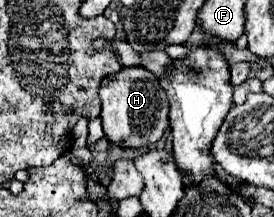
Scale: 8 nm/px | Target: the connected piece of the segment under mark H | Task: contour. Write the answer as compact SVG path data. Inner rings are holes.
M122 68L100 86L102 128L110 144L120 148L144 148L156 144L168 126L168 98L160 82L146 68Z

